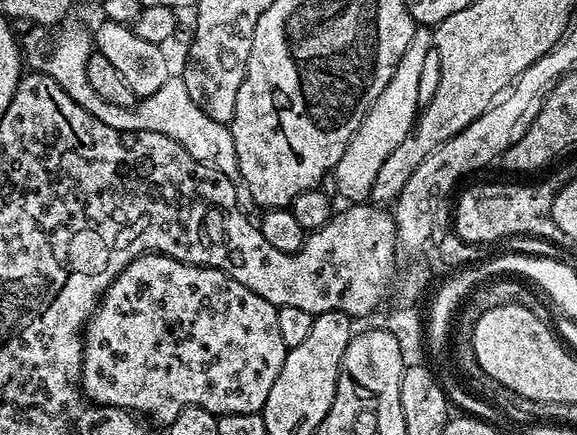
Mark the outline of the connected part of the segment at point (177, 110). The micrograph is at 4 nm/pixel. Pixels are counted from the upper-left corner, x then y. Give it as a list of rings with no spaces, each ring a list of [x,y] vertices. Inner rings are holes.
[[[64,22],[55,29],[51,36],[49,29],[44,26],[29,27],[28,37],[23,37],[22,48],[27,59],[32,60],[38,66],[39,71],[45,76],[54,78],[86,114],[94,114],[98,122],[106,126],[114,126],[114,130],[119,132],[153,132],[154,134],[166,134],[166,138],[174,138],[186,154],[190,154],[198,162],[209,164],[214,170],[226,174],[234,186],[234,194],[238,198],[238,206],[246,213],[252,214],[257,211],[258,206],[254,202],[254,194],[250,194],[250,186],[242,178],[238,170],[238,154],[234,150],[234,138],[232,130],[228,124],[214,122],[206,110],[201,110],[190,98],[190,93],[186,91],[186,82],[179,75],[169,75],[166,82],[162,82],[159,90],[154,90],[154,94],[137,99],[136,105],[132,108],[126,106],[114,106],[114,102],[106,102],[106,98],[101,98],[95,90],[90,87],[90,82],[86,79],[86,59],[82,54],[93,51],[94,36],[80,24],[68,24]]]

